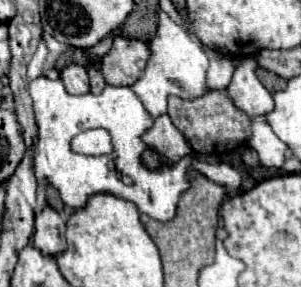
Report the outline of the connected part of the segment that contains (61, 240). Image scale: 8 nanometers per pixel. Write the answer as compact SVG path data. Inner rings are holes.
M49 204L35 216L33 244L35 248L39 248L43 254L49 254L49 256L55 256L67 248L65 222Z

